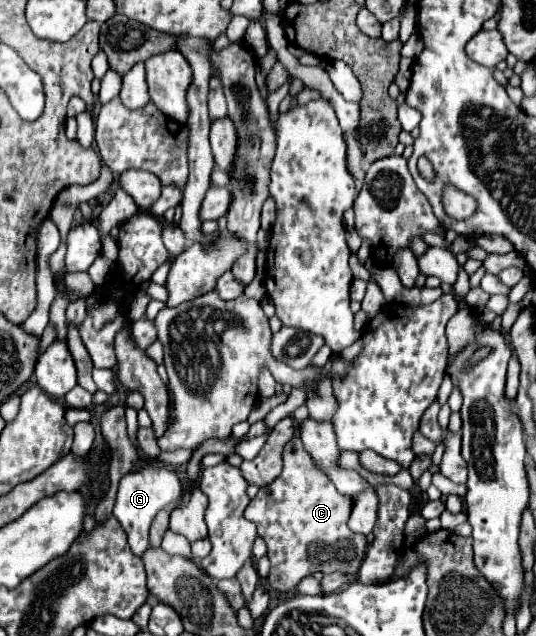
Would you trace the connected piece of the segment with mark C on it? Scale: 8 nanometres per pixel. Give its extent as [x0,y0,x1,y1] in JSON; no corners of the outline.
[244,435,366,591]

